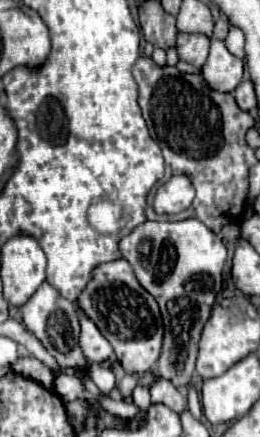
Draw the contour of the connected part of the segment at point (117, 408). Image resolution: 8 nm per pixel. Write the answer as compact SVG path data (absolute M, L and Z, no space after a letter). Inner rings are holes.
M102 395L100 399L100 405L110 413L110 415L116 415L116 417L122 417L122 419L130 419L134 417L134 413L138 413L138 407L134 403L126 403L122 399L112 399L108 395Z

